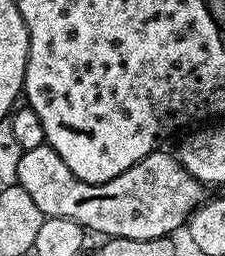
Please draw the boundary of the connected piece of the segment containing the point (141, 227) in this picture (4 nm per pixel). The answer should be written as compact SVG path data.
M44 142L37 146L37 150L24 152L21 162L17 162L17 183L20 188L29 193L29 198L37 206L37 210L43 212L44 217L69 218L77 222L88 233L100 232L103 238L133 238L134 240L148 240L149 238L170 237L184 227L191 213L203 203L205 199L205 186L189 170L185 170L180 164L178 155L171 156L164 150L150 152L145 158L141 158L125 174L117 174L117 178L109 178L109 182L90 184L81 182L65 162L61 162L61 154L53 150Z

